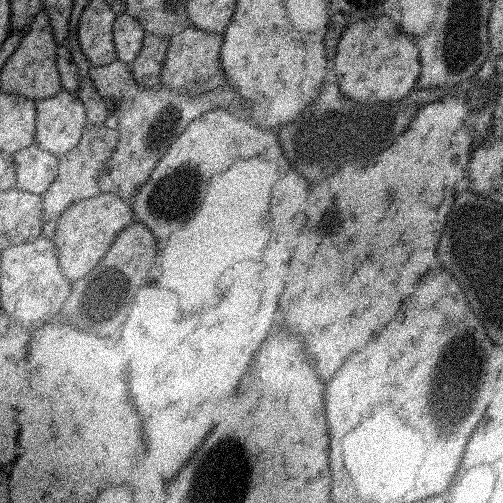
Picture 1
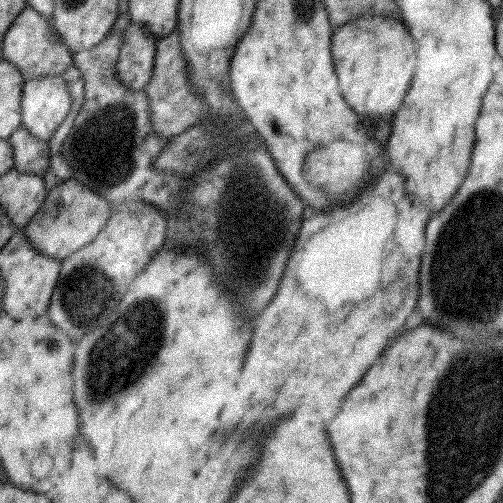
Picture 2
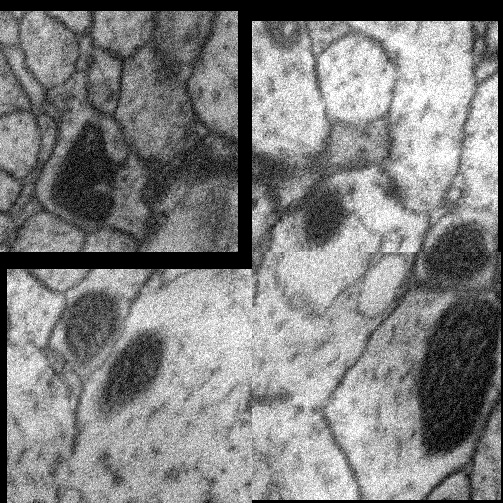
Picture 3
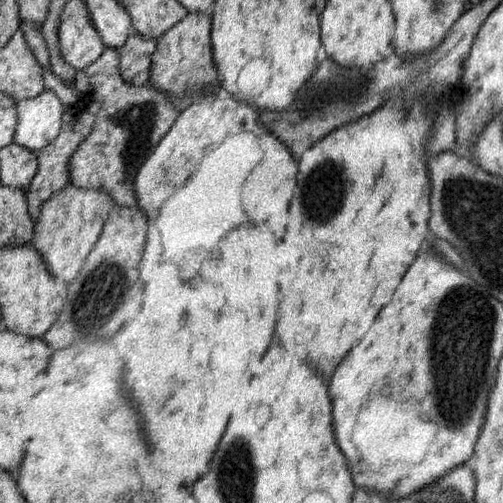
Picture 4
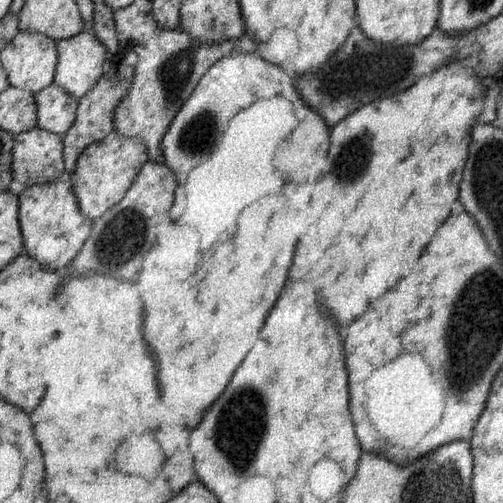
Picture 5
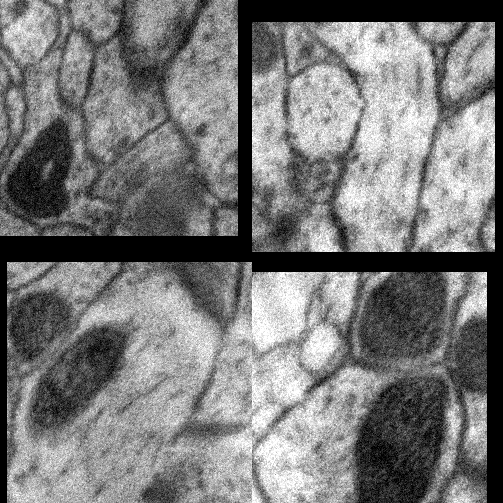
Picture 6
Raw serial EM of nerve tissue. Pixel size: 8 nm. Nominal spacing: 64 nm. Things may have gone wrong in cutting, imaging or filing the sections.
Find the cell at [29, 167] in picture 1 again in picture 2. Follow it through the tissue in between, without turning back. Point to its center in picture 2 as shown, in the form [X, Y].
[33, 156]

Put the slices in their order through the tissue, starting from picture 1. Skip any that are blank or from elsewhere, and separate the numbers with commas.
1, 5, 4, 3, 6, 2

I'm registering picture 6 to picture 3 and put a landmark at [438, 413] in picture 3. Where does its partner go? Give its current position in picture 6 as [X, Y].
[381, 478]

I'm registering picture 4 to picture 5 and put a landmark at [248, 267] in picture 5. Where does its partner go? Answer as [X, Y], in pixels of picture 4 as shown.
[241, 301]

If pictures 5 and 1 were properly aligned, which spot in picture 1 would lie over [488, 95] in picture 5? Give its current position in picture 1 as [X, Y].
[464, 157]

